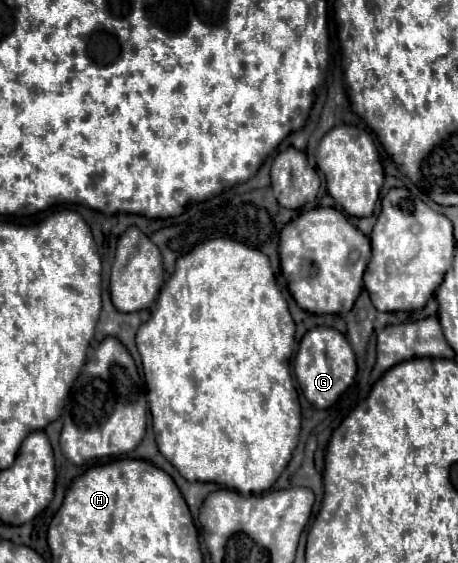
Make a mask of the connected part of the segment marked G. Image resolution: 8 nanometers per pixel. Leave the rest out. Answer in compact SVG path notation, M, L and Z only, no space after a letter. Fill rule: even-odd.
M316 327L300 341L298 353L294 359L294 373L296 381L304 393L304 397L316 407L316 409L328 409L340 396L352 385L356 375L356 357L346 341L346 337L334 328Z

